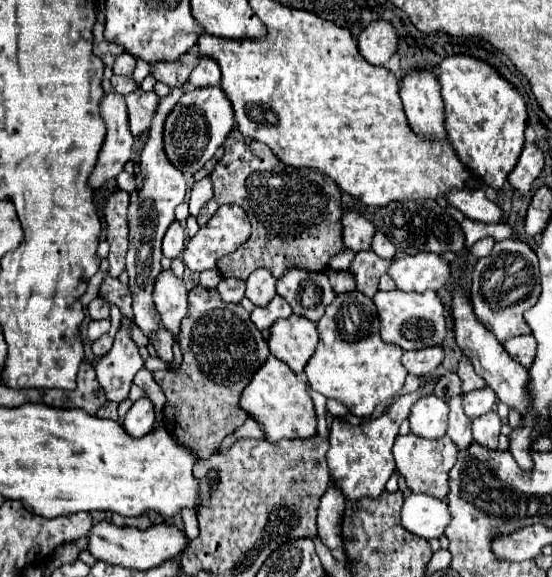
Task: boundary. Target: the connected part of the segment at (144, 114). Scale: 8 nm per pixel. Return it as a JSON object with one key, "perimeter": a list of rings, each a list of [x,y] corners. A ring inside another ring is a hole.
{"perimeter":[[[136,89],[130,95],[126,95],[132,135],[140,135],[142,131],[148,131],[150,119],[154,115],[154,103],[158,103],[158,95],[154,91],[146,93],[142,89]]]}

